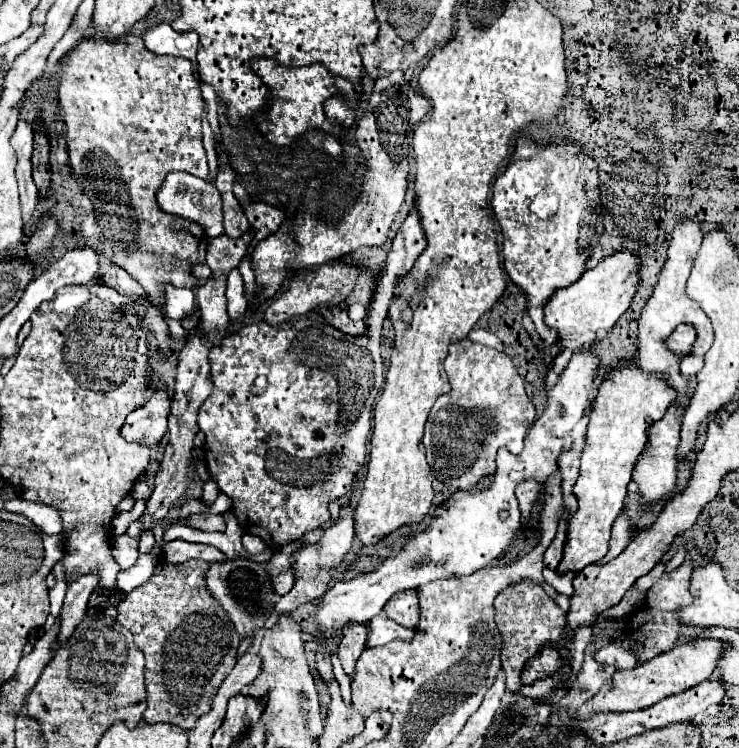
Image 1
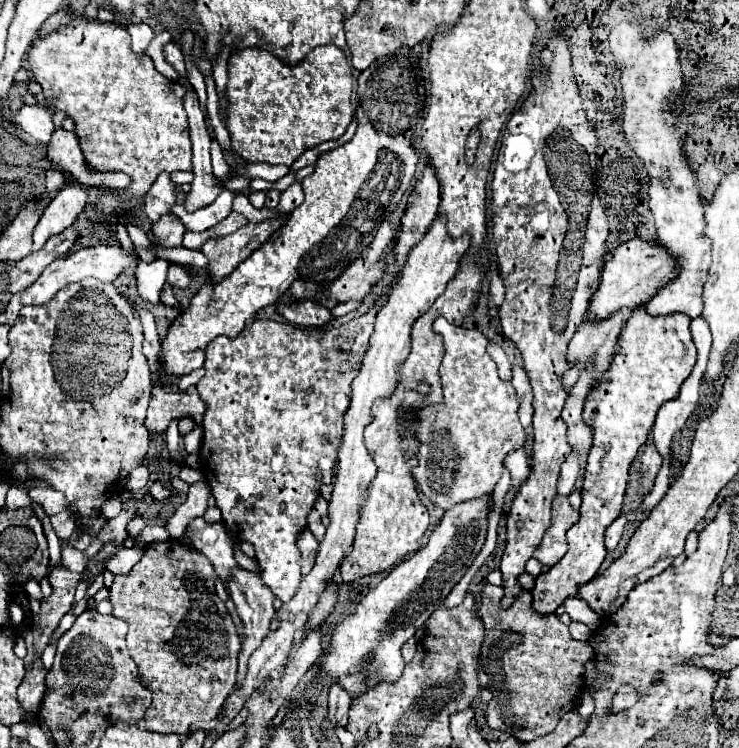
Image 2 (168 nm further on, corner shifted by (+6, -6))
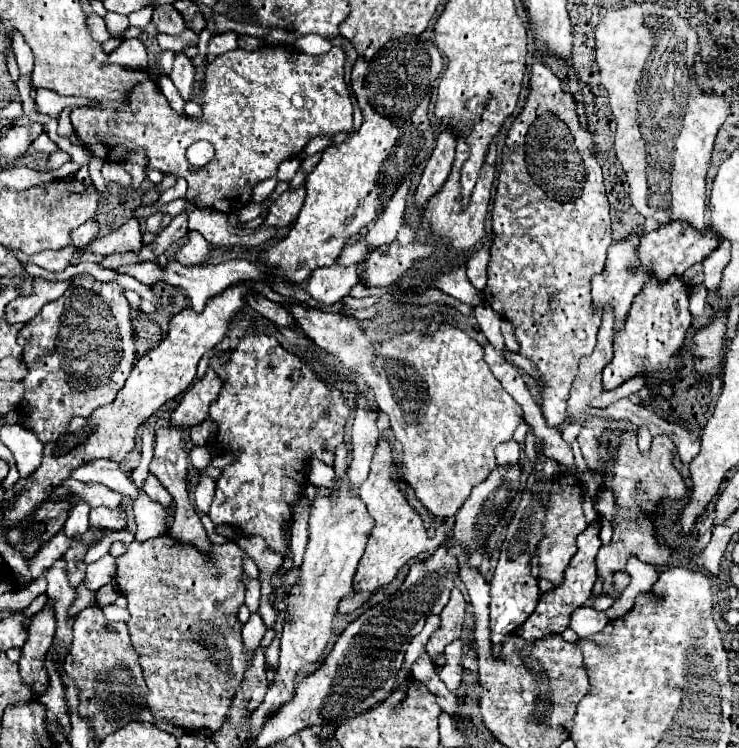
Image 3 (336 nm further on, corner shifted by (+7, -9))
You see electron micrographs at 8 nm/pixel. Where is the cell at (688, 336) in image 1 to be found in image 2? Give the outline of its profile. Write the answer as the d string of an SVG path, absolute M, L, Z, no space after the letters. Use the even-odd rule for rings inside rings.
M638 307L626 321L618 343L620 349L614 355L610 369L588 395L584 405L584 421L592 427L594 445L584 473L580 519L566 533L566 555L548 573L536 577L532 605L538 613L554 613L566 597L576 595L578 587L598 573L606 557L604 531L622 511L632 461L646 443L660 405L678 395L680 385L692 373L696 363L690 317L682 313L654 319L646 315L644 307Z

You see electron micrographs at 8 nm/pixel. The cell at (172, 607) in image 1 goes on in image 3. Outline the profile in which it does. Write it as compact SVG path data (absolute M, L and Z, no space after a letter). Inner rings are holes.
M171 536L131 542L127 554L117 558L115 584L129 602L127 610L131 612L131 620L127 628L149 688L147 704L155 718L169 720L187 732L217 732L223 726L225 714L247 668L241 622L237 618L245 596L243 560L245 552L233 540L211 544L211 552L203 554L199 548L193 548L193 544L177 544Z

